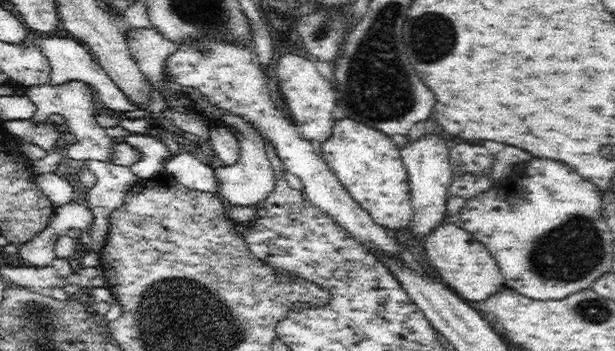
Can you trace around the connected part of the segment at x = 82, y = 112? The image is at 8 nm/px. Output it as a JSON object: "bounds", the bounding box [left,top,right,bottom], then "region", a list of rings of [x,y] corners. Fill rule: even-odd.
{"bounds":[25,80,118,161],"region":[[[71,80],[59,86],[25,88],[25,94],[33,101],[36,107],[31,118],[35,123],[42,123],[49,120],[54,114],[60,114],[66,120],[69,132],[75,134],[77,142],[67,146],[66,155],[69,158],[75,160],[111,161],[113,146],[115,146],[118,140],[115,137],[109,137],[105,128],[97,124],[91,91],[91,87],[86,82],[81,82],[80,80]]]}

